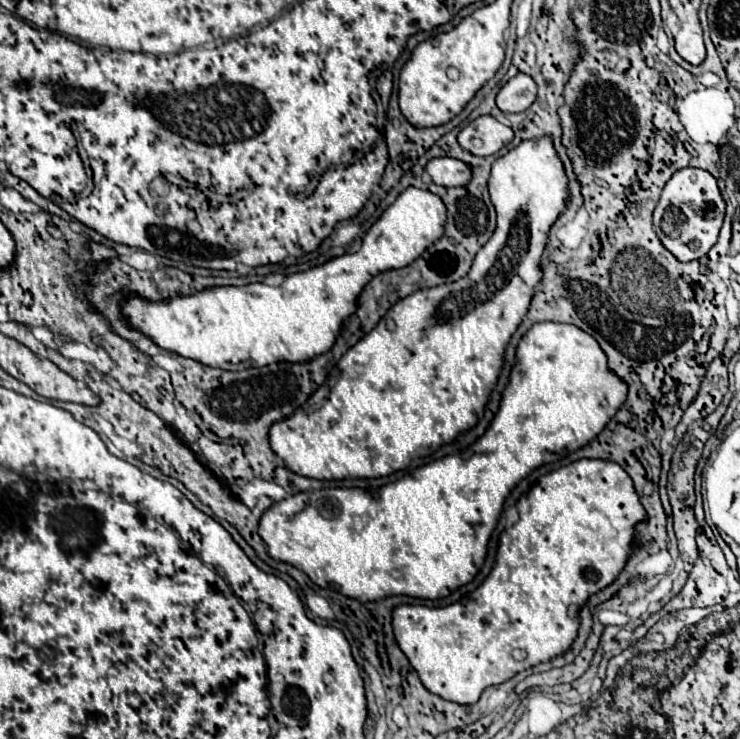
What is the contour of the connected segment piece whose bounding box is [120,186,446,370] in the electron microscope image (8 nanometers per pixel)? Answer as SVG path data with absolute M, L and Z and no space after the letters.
M410 186L394 200L394 204L390 204L382 212L378 222L370 226L370 230L362 238L362 246L358 252L348 252L306 272L286 276L280 286L268 286L262 282L246 286L214 286L214 288L204 288L198 294L174 296L158 302L146 300L138 294L128 294L122 300L120 308L132 330L142 332L154 344L158 344L168 352L192 358L206 366L222 370L242 370L250 366L260 368L278 360L288 360L288 362L312 360L314 356L326 352L330 344L334 344L334 336L338 334L342 320L350 316L350 308L354 308L354 296L358 296L358 292L378 272L404 268L406 264L414 262L428 246L432 246L442 236L444 222L446 222L446 208L442 200L428 190Z

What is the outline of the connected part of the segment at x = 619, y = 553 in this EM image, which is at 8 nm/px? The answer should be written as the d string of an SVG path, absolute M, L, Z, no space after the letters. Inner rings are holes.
M578 460L578 462L572 462L568 466L562 466L554 472L550 472L550 474L542 476L538 480L538 484L518 500L516 508L518 508L520 520L500 534L494 568L488 574L488 578L482 582L482 586L478 586L474 590L474 596L466 598L466 604L454 602L450 606L444 606L444 608L428 608L428 606L420 606L420 604L402 604L402 606L396 606L392 610L392 628L394 628L394 636L396 636L400 650L406 654L412 668L418 672L420 682L432 694L436 694L444 700L450 700L450 702L456 702L456 704L474 704L474 702L478 702L482 690L486 690L488 686L502 684L502 682L510 680L514 674L528 670L530 666L536 666L540 662L548 662L550 658L564 654L566 648L570 648L570 644L574 642L574 638L578 634L578 626L580 626L578 612L580 612L582 604L588 600L590 594L606 588L618 576L618 572L626 564L626 556L630 556L630 540L634 538L634 524L638 520L646 520L646 512L644 512L644 508L642 508L642 504L640 504L640 500L634 492L634 484L632 484L630 476L616 462L608 462L608 460ZM514 650L522 650L524 658L516 660L512 656Z

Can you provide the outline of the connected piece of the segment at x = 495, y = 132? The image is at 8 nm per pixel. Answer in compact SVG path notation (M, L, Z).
M478 116L458 134L458 144L474 156L492 156L514 138L514 132L492 116Z

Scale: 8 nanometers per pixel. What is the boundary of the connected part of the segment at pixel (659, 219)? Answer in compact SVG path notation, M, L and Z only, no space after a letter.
M700 168L678 170L662 190L660 202L654 210L654 230L664 248L680 262L692 262L708 254L716 244L724 220L724 200L720 196L716 178Z

